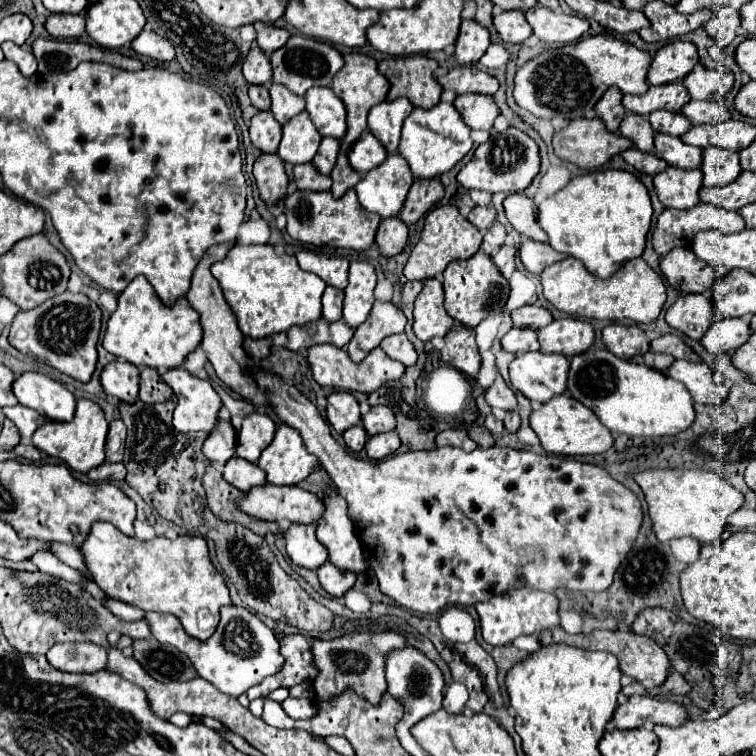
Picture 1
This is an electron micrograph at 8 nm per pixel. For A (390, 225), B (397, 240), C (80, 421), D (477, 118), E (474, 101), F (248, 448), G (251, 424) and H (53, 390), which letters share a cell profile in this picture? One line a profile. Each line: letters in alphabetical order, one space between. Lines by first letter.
A B
C
D E
F G
H

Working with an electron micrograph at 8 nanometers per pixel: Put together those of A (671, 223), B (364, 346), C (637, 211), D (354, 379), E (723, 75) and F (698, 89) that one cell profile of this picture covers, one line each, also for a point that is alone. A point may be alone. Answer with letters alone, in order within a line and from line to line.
A
B
C
D
E F

